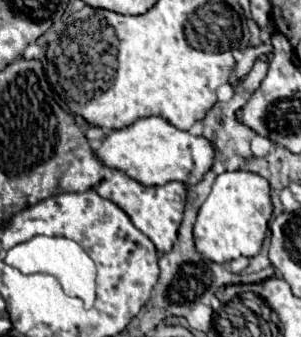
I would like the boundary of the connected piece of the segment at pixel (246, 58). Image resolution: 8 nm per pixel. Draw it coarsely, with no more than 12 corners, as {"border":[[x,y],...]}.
{"border":[[271,43],[235,49],[233,87],[249,73],[255,59],[273,52]]}

